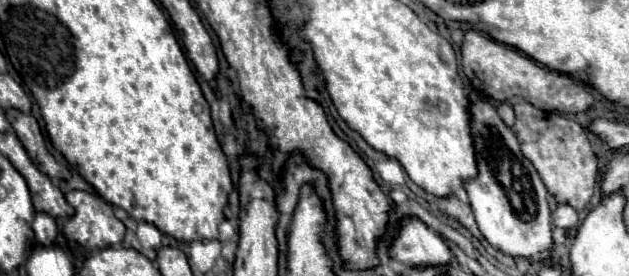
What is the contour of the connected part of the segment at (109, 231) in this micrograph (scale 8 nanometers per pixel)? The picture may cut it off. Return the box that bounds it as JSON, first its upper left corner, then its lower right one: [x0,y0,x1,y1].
[63,191,125,249]

